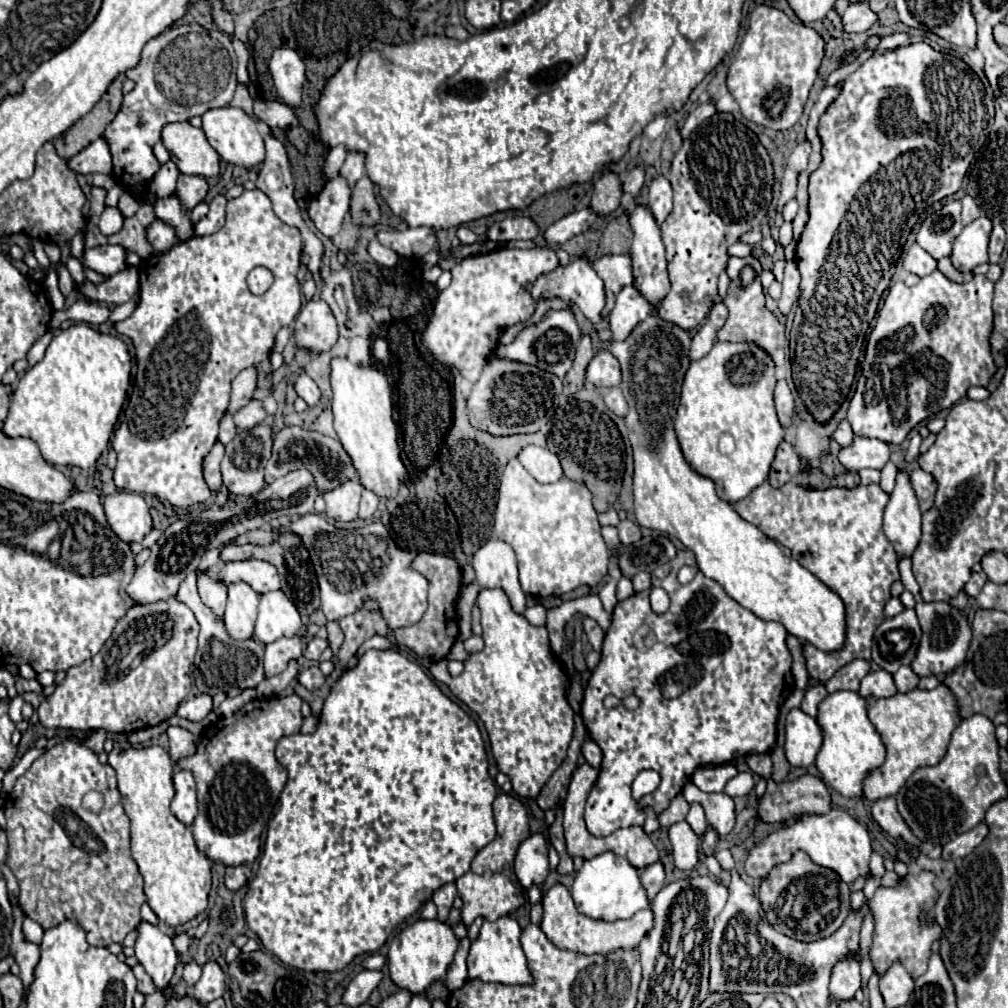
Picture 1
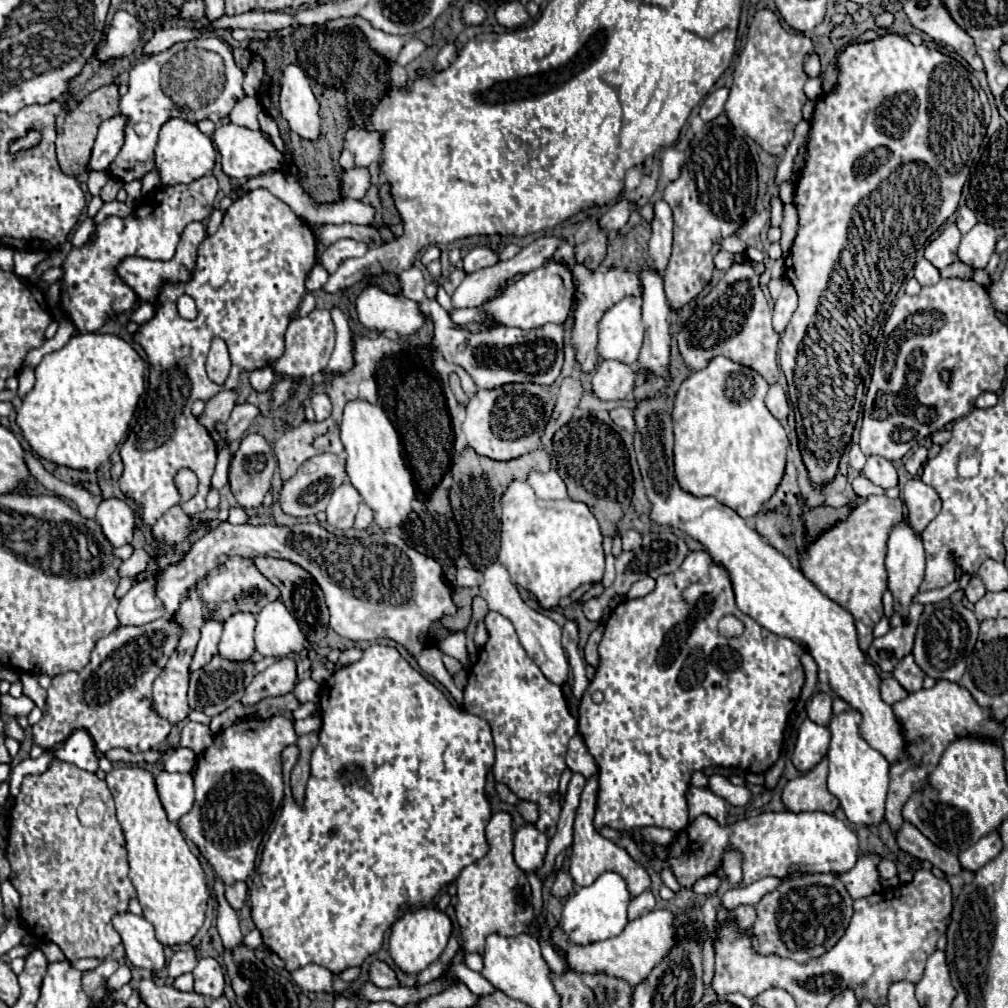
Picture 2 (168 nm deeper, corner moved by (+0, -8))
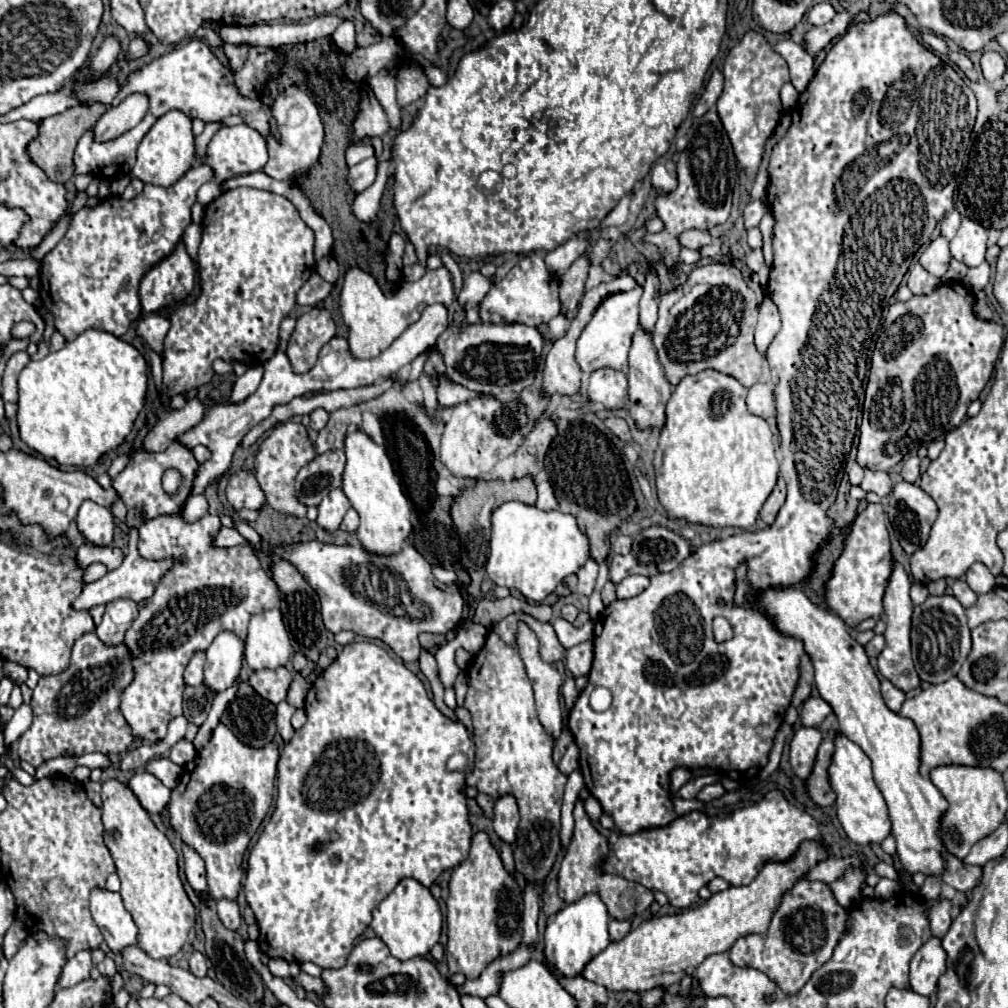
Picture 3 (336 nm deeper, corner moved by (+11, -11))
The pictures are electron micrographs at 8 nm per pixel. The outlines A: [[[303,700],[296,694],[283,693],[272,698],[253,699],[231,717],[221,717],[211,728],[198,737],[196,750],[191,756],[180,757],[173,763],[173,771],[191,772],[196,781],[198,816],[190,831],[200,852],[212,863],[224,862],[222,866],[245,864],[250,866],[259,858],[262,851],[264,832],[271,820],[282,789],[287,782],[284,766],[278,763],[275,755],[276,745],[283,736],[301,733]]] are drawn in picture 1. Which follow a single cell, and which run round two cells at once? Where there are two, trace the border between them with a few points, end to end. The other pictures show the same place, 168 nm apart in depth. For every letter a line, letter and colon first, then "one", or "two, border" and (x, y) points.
A: one

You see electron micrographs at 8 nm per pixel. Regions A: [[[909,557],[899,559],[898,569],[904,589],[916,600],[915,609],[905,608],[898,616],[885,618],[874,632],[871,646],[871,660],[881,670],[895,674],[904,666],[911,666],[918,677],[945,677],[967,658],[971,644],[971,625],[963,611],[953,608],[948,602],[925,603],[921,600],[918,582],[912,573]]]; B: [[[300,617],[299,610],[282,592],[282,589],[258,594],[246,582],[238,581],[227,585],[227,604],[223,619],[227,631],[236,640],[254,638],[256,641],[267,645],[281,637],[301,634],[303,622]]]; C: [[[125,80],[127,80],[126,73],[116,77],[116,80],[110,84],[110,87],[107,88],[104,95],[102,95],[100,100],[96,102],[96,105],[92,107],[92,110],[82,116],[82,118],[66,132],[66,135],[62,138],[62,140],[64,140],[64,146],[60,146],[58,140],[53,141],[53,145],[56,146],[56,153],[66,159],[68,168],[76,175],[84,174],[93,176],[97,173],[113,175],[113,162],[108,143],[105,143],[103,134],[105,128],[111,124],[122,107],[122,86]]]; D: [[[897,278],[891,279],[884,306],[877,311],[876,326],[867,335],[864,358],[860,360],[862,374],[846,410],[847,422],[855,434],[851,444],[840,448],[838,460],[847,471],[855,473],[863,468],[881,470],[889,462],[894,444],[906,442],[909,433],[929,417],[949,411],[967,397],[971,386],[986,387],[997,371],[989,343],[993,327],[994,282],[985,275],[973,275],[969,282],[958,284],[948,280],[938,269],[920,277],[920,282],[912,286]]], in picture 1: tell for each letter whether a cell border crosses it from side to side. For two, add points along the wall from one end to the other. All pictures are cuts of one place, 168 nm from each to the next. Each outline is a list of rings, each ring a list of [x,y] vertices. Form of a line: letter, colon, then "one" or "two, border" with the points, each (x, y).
A: two, border (915, 609), (914, 611), (921, 629), (921, 639), (911, 665)
B: two, border (261, 594), (258, 597), (253, 637)
C: two, border (102, 137), (100, 136), (91, 141), (66, 160)
D: two, border (855, 433), (867, 437), (876, 437), (891, 446)

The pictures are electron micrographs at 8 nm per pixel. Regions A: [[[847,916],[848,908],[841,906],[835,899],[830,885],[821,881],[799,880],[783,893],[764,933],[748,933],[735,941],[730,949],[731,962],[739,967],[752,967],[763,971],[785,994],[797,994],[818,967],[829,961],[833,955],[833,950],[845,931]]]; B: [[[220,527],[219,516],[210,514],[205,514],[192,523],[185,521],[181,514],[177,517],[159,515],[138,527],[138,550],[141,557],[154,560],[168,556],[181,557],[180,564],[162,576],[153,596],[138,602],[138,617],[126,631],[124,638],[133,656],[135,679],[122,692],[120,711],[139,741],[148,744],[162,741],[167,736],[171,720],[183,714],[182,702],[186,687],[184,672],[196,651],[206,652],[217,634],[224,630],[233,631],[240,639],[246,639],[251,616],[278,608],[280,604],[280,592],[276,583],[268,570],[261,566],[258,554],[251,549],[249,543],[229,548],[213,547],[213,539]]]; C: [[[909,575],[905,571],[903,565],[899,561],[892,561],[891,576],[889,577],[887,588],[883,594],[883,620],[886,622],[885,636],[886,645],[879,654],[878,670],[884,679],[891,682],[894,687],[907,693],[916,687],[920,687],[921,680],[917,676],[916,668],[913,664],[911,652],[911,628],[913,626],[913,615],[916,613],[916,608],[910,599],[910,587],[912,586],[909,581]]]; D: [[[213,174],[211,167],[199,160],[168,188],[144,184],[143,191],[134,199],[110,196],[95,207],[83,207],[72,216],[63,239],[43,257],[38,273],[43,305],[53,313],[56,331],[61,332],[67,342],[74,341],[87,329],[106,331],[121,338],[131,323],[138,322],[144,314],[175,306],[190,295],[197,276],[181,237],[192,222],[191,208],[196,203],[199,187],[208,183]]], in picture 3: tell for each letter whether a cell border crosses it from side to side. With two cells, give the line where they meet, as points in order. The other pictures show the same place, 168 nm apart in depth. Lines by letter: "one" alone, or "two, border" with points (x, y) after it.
A: one
B: one
C: one
D: two, border (180, 240), (168, 254), (159, 259), (140, 278), (137, 294), (143, 314)

